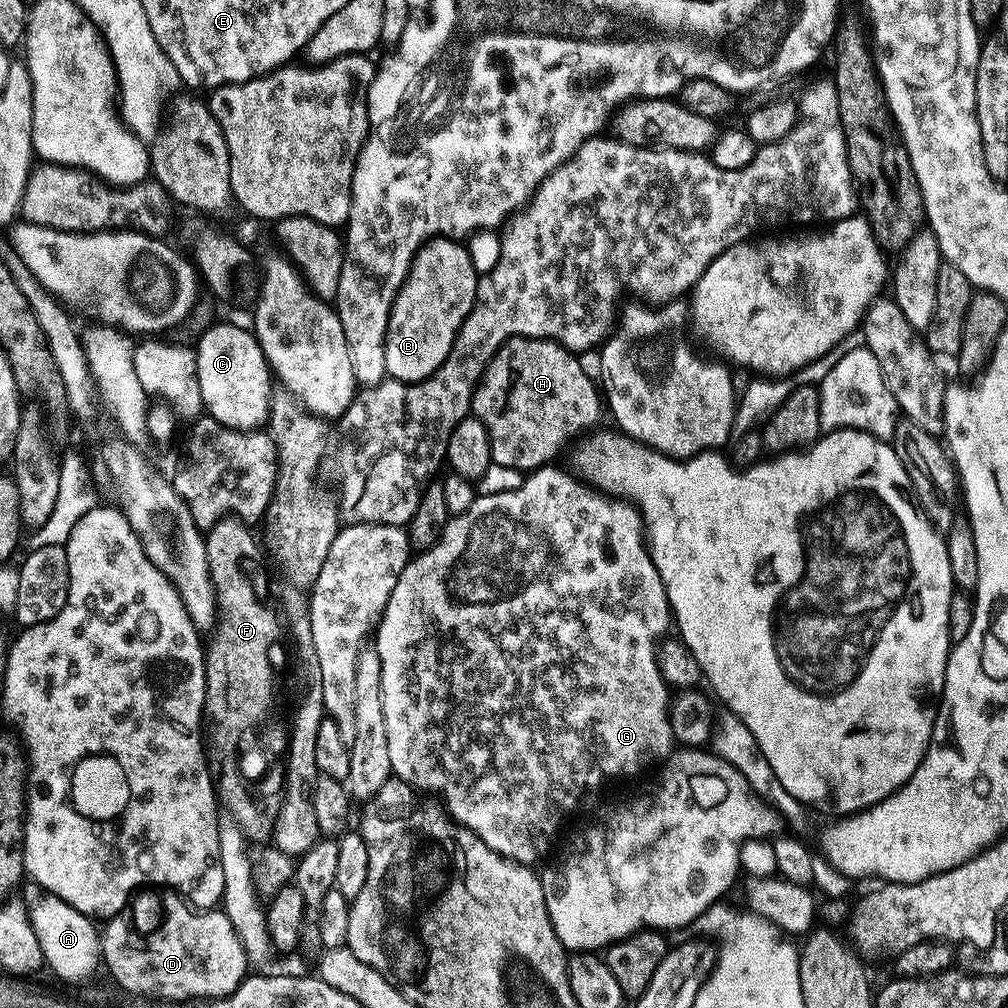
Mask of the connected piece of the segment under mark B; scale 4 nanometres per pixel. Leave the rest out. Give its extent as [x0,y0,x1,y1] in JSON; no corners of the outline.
[386,236,478,384]

